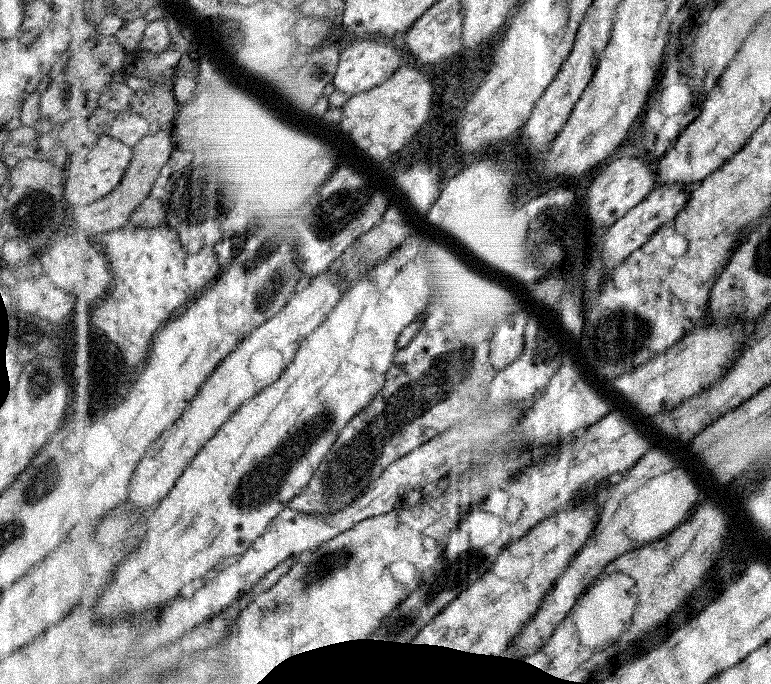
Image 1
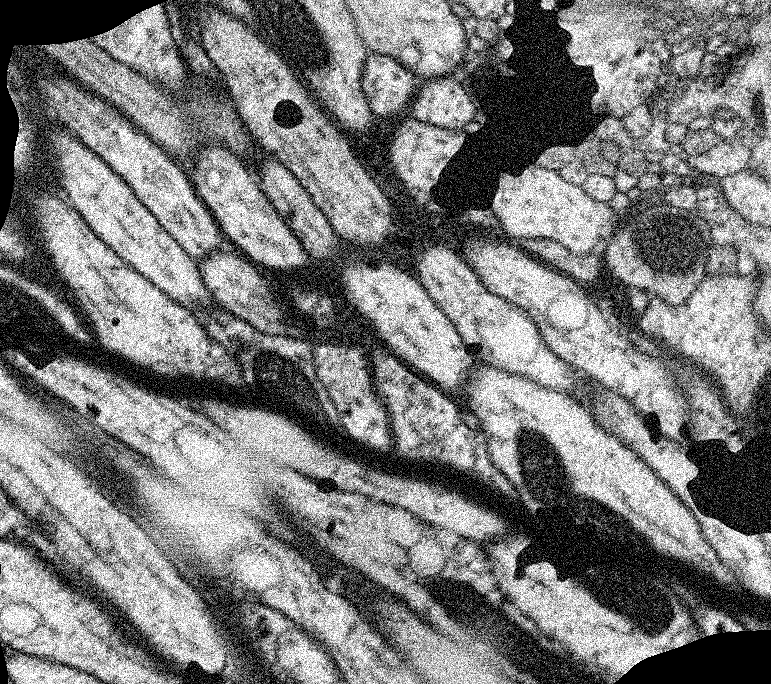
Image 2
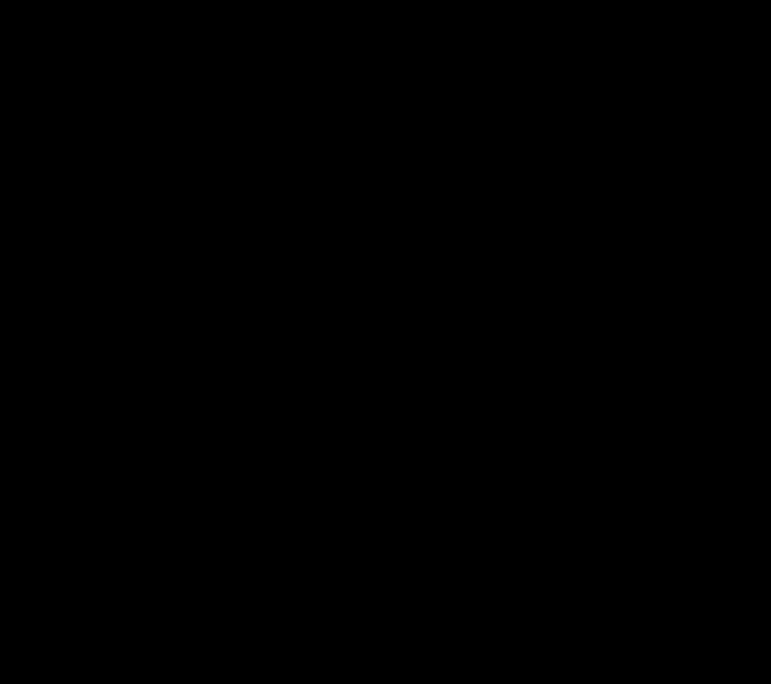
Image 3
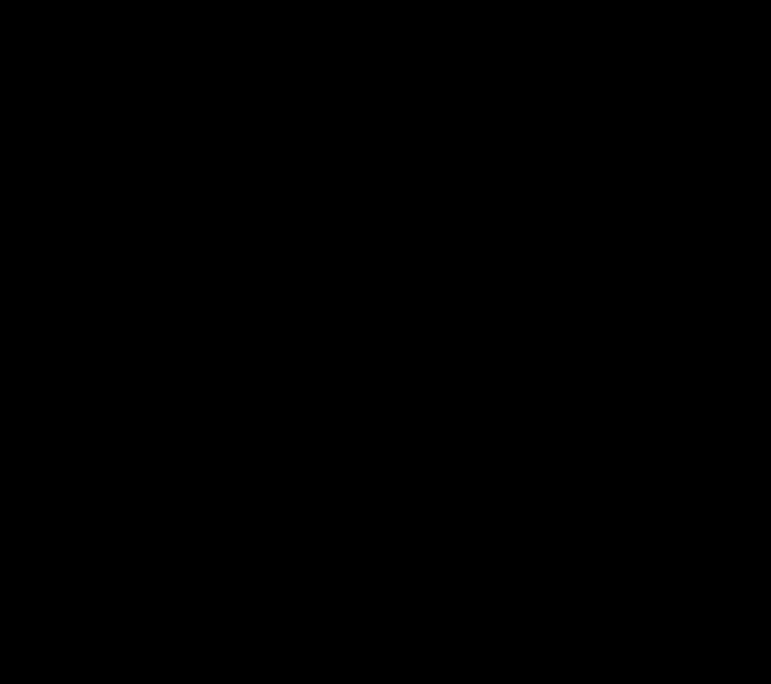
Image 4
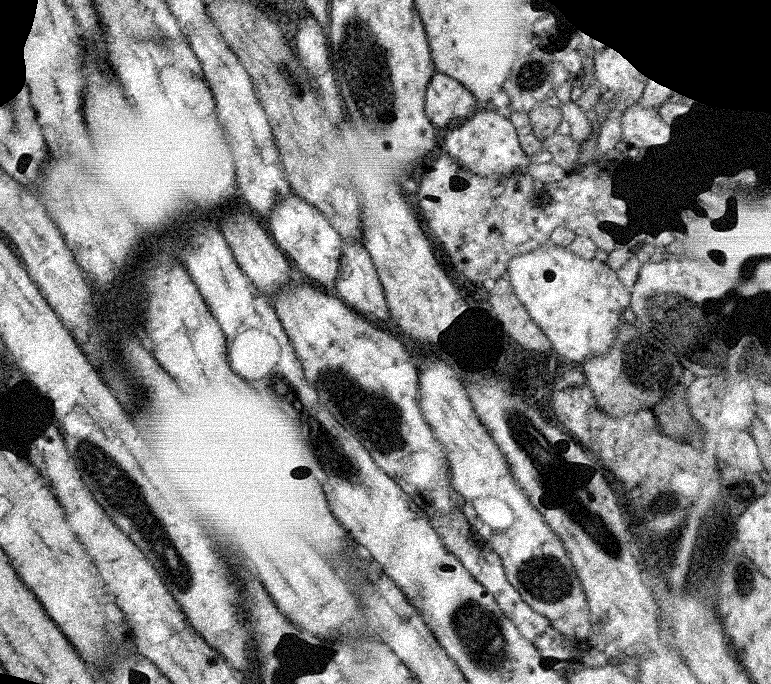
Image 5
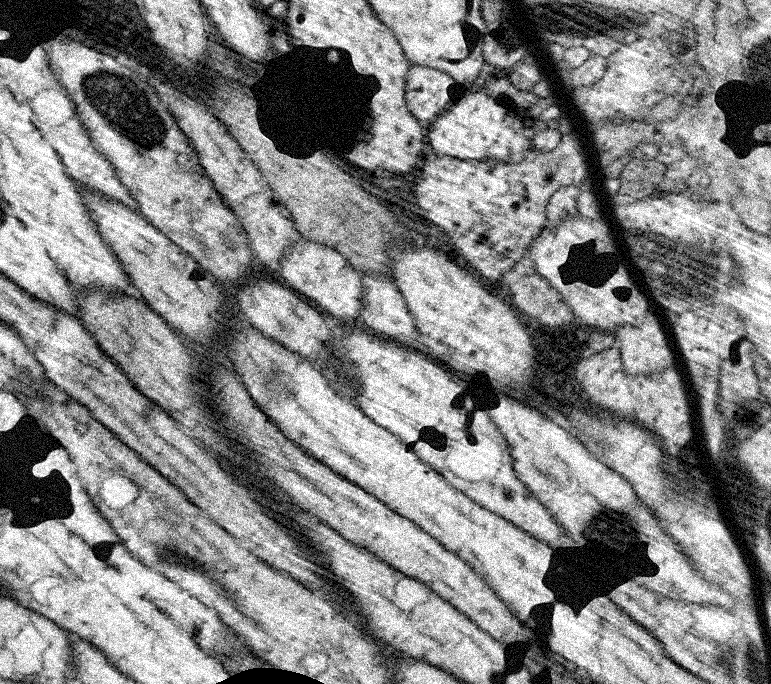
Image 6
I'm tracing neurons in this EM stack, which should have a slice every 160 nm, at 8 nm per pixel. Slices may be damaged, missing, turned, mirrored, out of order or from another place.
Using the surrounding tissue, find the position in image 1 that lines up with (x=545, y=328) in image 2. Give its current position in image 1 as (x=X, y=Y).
(x=317, y=267)

